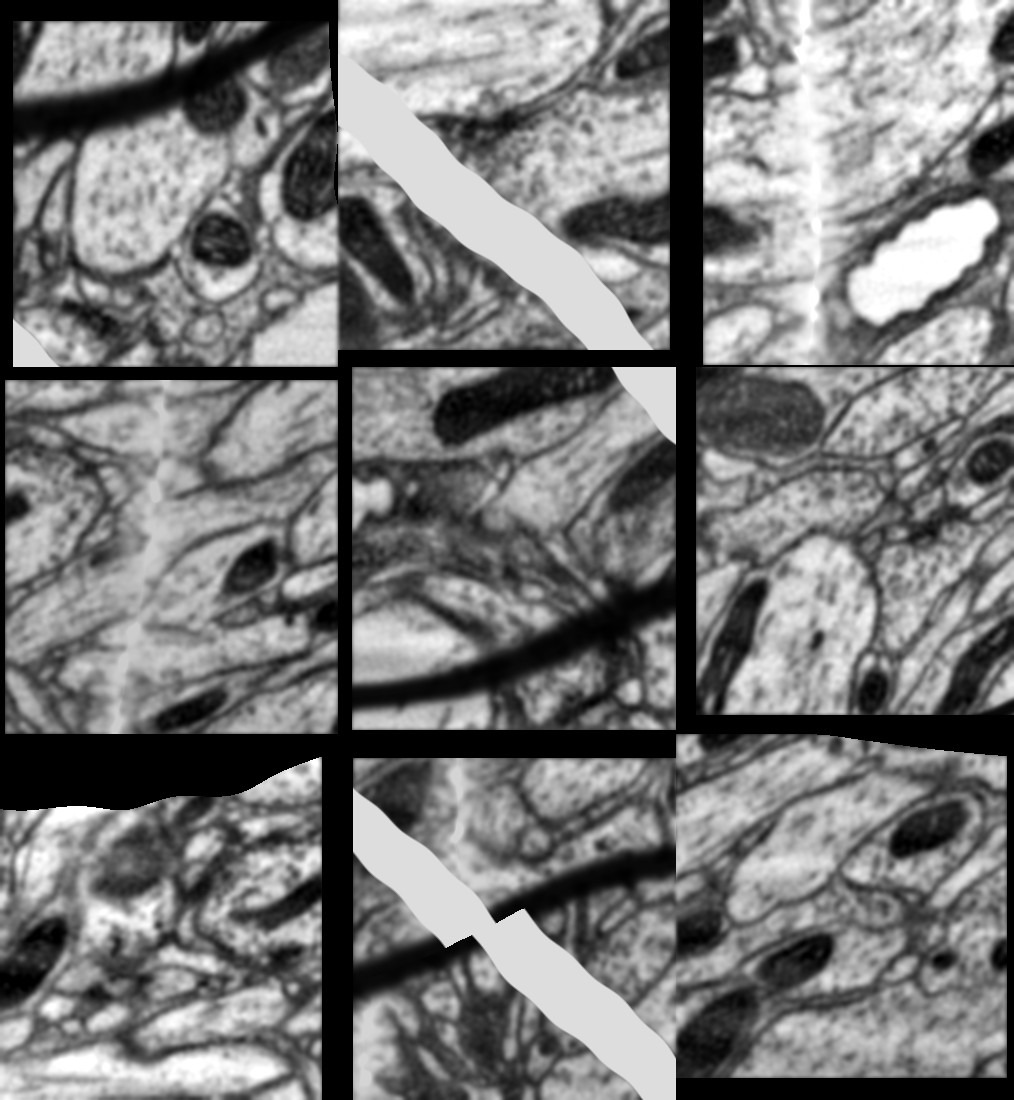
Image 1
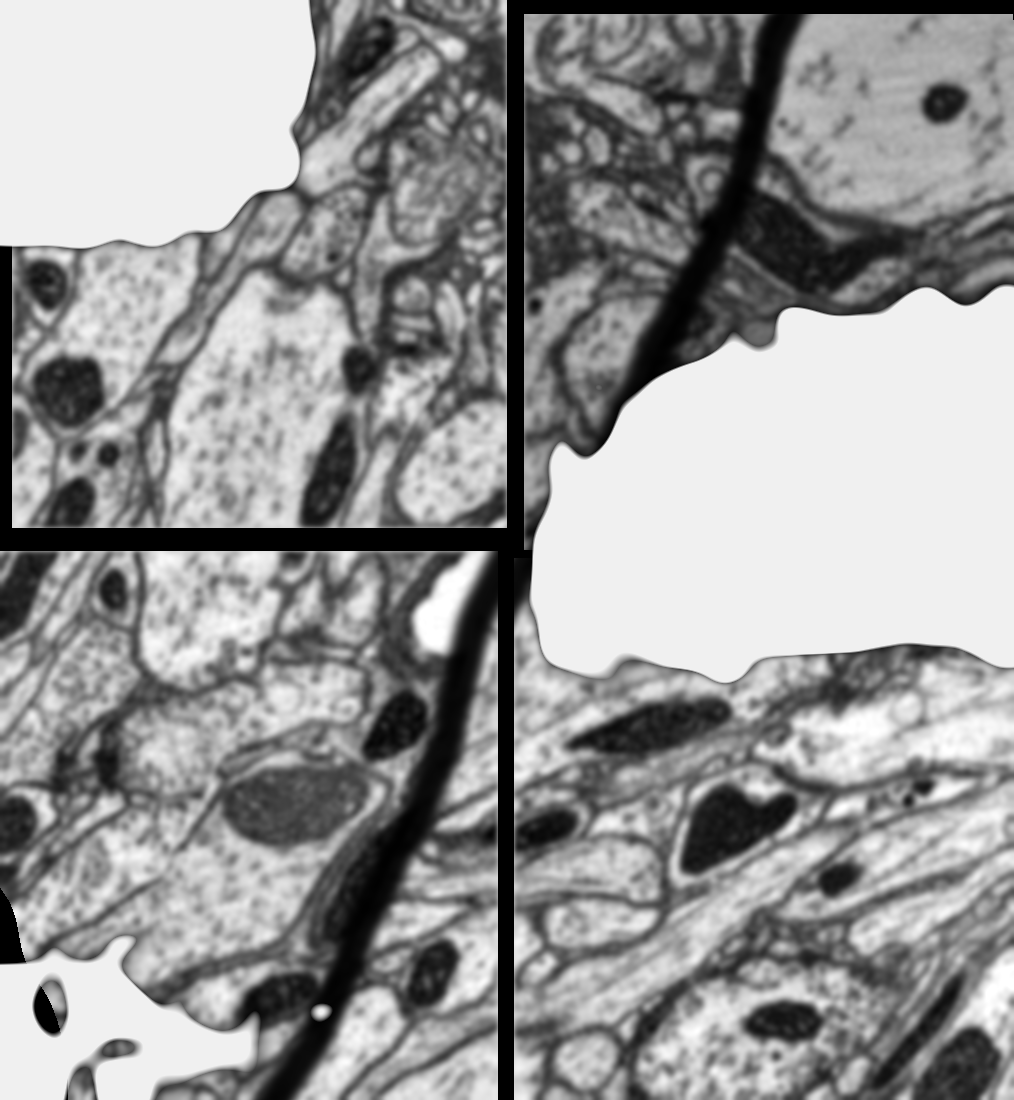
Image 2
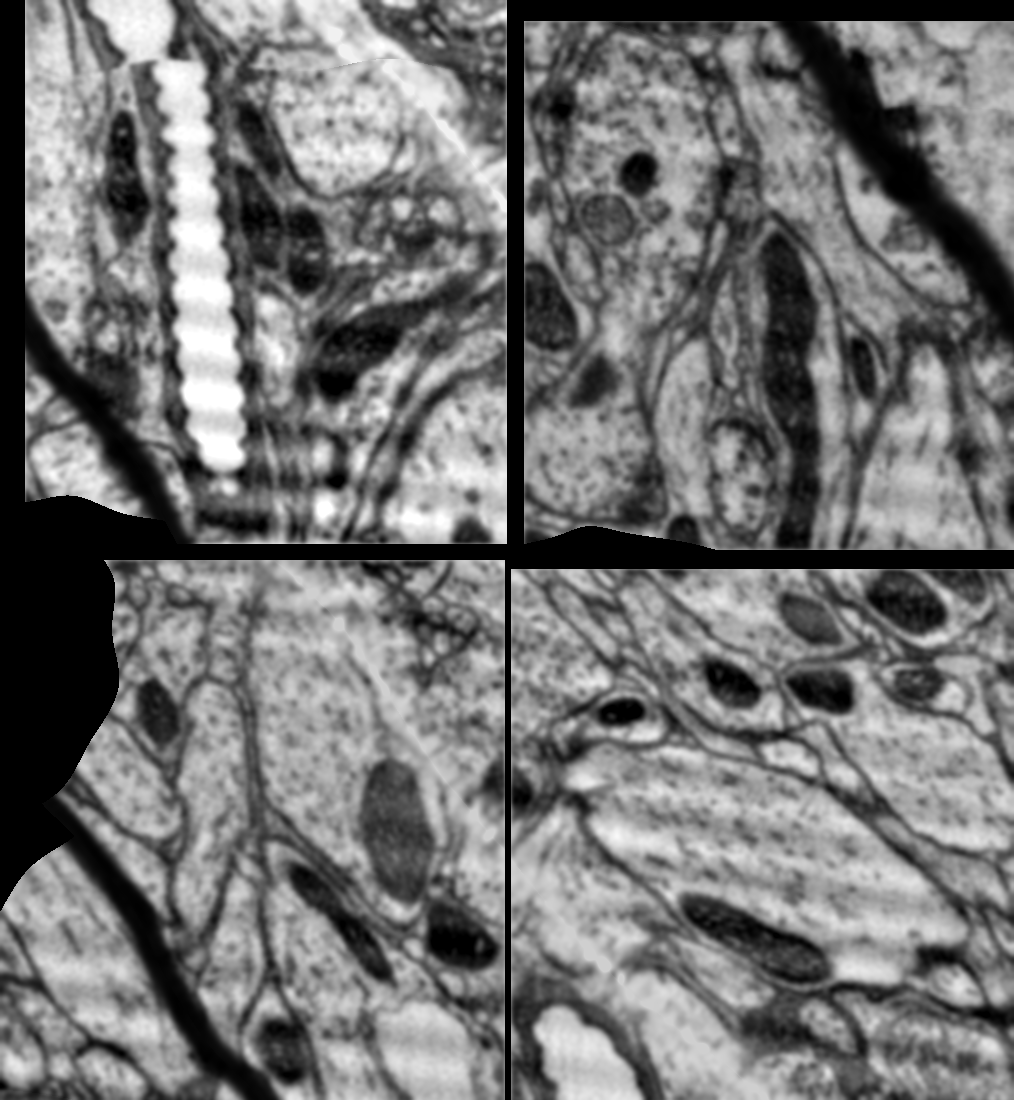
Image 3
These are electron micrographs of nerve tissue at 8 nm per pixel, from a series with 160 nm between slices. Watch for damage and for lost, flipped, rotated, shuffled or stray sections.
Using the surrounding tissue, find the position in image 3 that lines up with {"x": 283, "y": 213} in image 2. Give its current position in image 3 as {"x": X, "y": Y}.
{"x": 960, "y": 923}

